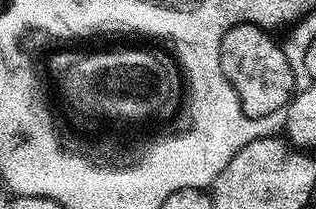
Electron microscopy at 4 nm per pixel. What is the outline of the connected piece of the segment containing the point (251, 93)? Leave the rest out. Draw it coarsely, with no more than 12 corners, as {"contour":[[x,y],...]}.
{"contour":[[259,25],[223,35],[223,75],[251,117],[284,110],[294,70]]}

